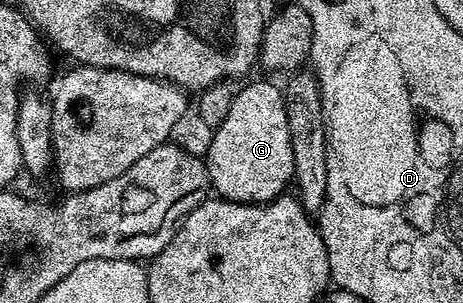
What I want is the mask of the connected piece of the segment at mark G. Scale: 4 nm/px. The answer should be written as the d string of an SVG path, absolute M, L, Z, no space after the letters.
M257 80L246 88L236 89L231 110L218 128L212 129L209 153L204 153L205 168L209 172L212 191L220 199L236 204L267 204L277 199L290 187L293 179L293 155L291 154L291 134L287 130L287 110L285 94L269 80Z

